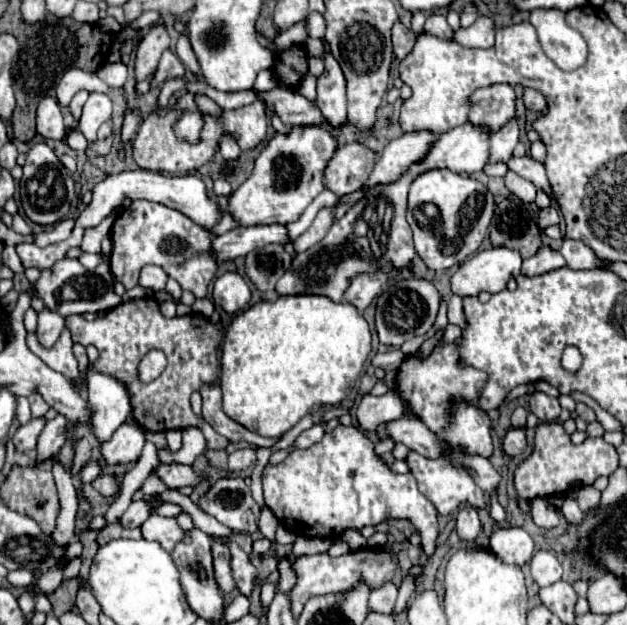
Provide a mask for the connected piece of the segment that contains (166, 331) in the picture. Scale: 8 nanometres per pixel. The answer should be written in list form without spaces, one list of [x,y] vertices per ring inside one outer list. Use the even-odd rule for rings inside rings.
[[[139,298],[139,300],[129,300],[129,302],[121,302],[119,306],[111,308],[105,316],[101,318],[95,318],[95,320],[85,320],[83,314],[75,314],[75,316],[67,316],[65,318],[65,328],[71,332],[71,338],[73,342],[81,344],[81,346],[95,346],[99,350],[99,360],[95,364],[95,370],[103,372],[103,374],[109,374],[117,380],[121,380],[127,390],[129,390],[129,396],[131,396],[131,406],[133,406],[133,416],[137,420],[139,426],[143,426],[145,430],[151,430],[151,432],[165,432],[165,430],[181,430],[181,428],[187,428],[187,426],[199,426],[205,434],[205,440],[207,440],[207,448],[213,448],[213,450],[223,450],[229,440],[221,434],[217,434],[205,420],[197,418],[191,410],[191,404],[189,404],[189,396],[193,390],[199,390],[205,382],[213,382],[219,374],[219,360],[217,360],[217,346],[221,342],[221,336],[223,336],[223,330],[221,326],[215,326],[211,324],[209,320],[205,320],[203,316],[175,316],[175,318],[165,318],[159,310],[159,302],[155,298]],[[153,348],[159,348],[165,352],[167,356],[167,368],[163,370],[163,374],[159,378],[155,378],[153,382],[145,384],[139,380],[139,362],[141,358],[153,350]]]

